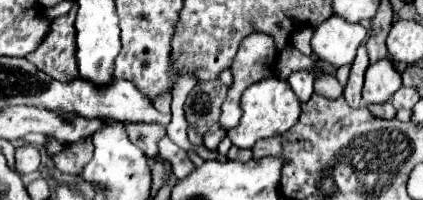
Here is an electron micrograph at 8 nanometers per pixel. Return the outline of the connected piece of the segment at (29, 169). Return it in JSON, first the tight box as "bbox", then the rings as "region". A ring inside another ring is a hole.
{"bbox":[16,146,40,174],"region":[[[22,146],[16,150],[16,172],[32,174],[40,168],[40,152],[34,146]]]}

